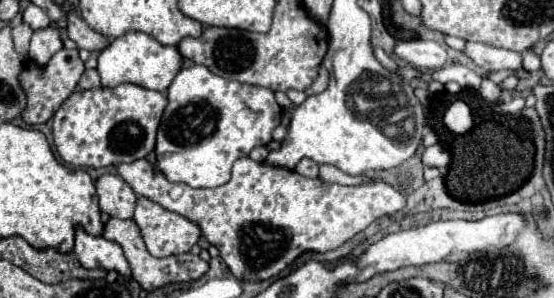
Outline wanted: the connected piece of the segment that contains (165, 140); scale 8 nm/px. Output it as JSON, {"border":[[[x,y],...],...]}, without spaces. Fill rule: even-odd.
{"border":[[[199,64],[179,70],[171,86],[167,88],[167,98],[169,98],[169,104],[163,112],[163,118],[157,130],[155,166],[169,182],[181,182],[193,188],[217,188],[229,182],[233,162],[237,158],[249,156],[249,152],[255,146],[267,146],[271,142],[273,128],[279,126],[281,122],[281,108],[275,102],[275,96],[271,90],[225,80]]]}

